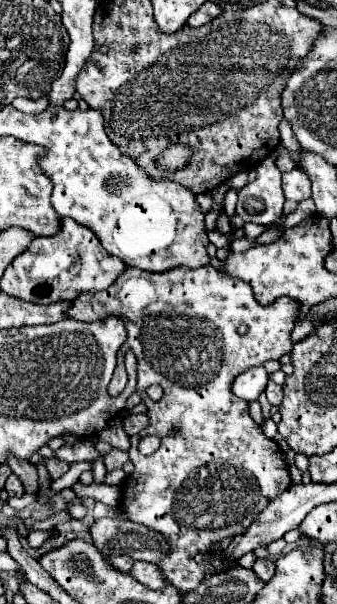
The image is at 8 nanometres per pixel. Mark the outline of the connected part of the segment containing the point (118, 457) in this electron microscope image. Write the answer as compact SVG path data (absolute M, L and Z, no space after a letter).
M113 448L109 454L105 454L103 464L105 464L107 472L111 472L111 470L115 470L115 468L121 468L127 460L129 460L127 452L121 452L121 450L115 450L115 448Z

